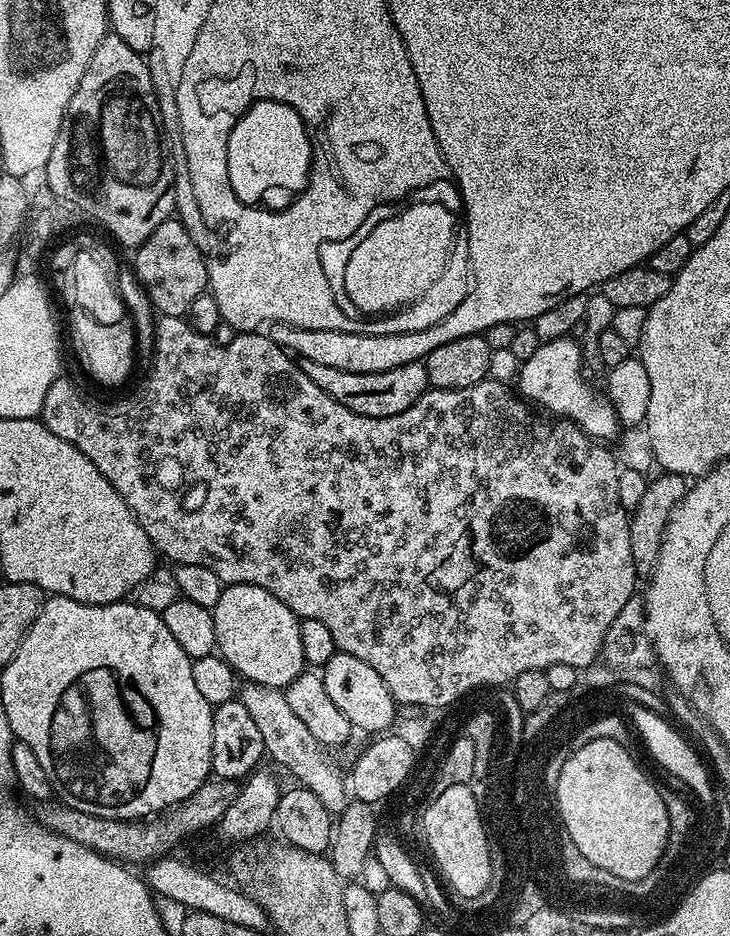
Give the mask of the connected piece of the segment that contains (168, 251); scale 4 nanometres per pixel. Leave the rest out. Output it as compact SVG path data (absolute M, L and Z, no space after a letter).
M170 218L162 222L162 226L158 226L158 230L154 230L154 234L150 234L150 238L146 238L146 242L135 249L136 276L144 283L144 288L160 316L184 316L190 302L194 302L194 298L198 298L198 294L202 294L208 288L208 264L200 253L196 240L197 237L188 232L179 220Z

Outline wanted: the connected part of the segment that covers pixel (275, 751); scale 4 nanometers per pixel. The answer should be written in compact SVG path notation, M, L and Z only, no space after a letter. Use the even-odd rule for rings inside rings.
M244 682L239 685L238 698L242 702L242 706L246 706L250 719L253 720L254 726L258 726L258 730L262 734L267 759L281 764L296 779L293 781L299 782L314 794L318 794L322 806L326 806L328 812L333 814L343 812L344 807L350 802L345 773L343 776L332 765L331 758L324 753L327 752L325 745L320 744L318 738L314 738L314 734L310 734L309 728L294 715L290 702L286 702L284 691L270 686Z

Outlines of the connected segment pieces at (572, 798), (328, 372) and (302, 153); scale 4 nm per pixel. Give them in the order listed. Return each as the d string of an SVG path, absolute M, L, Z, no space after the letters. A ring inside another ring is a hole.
M611 739L587 742L562 766L557 810L574 845L594 864L636 881L656 870L668 840L666 806L651 780L623 744Z
M304 360L302 367L310 382L326 390L334 402L342 402L342 406L346 406L346 410L354 410L354 414L374 418L402 414L402 410L414 406L414 402L418 402L430 387L426 370L420 362L398 366L394 370L382 370L378 374L338 370L338 366L322 366L322 362L313 360Z
M260 100L237 120L227 143L227 174L235 196L244 204L257 205L265 190L287 187L294 193L308 184L312 166L311 135L304 120L288 104Z

